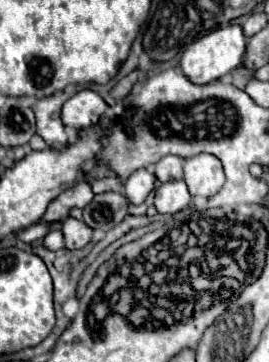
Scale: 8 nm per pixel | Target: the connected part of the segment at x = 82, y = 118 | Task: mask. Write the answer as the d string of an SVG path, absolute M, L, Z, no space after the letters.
M83 89L65 101L61 119L67 127L83 129L83 127L99 123L105 111L107 111L107 103L95 91Z

